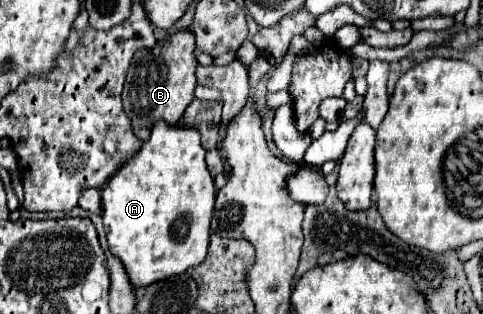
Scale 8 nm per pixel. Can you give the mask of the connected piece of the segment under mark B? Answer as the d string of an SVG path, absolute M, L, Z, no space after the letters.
M180 30L164 40L158 40L154 48L138 50L134 54L126 76L122 100L124 100L124 112L132 120L134 132L140 140L148 140L156 120L178 124L184 110L194 100L196 68L198 68L194 50L196 50L194 34L190 30Z

